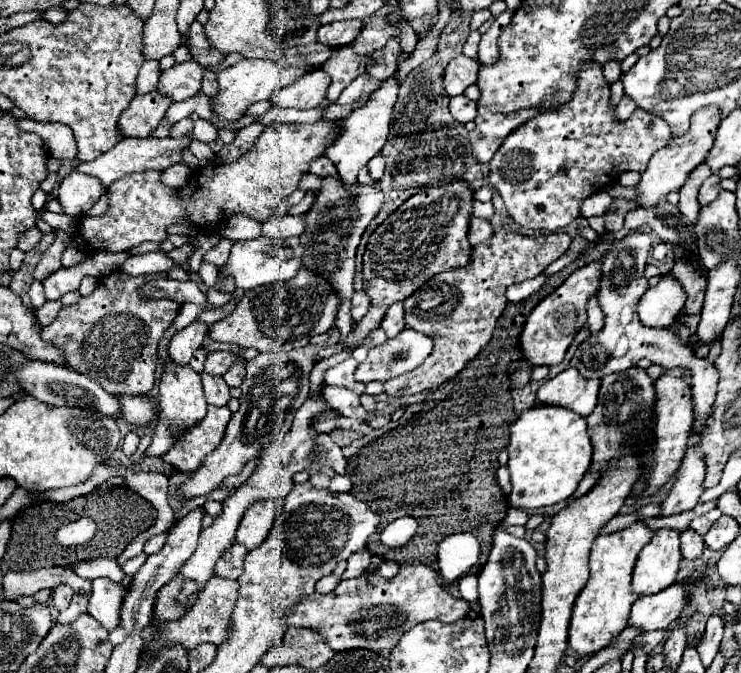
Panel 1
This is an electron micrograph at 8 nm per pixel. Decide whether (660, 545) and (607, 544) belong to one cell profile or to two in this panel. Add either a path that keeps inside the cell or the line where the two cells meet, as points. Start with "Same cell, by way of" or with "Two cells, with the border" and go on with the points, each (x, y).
Two cells, with the border (639, 596), (631, 588), (633, 570), (640, 551), (650, 543), (656, 531)

